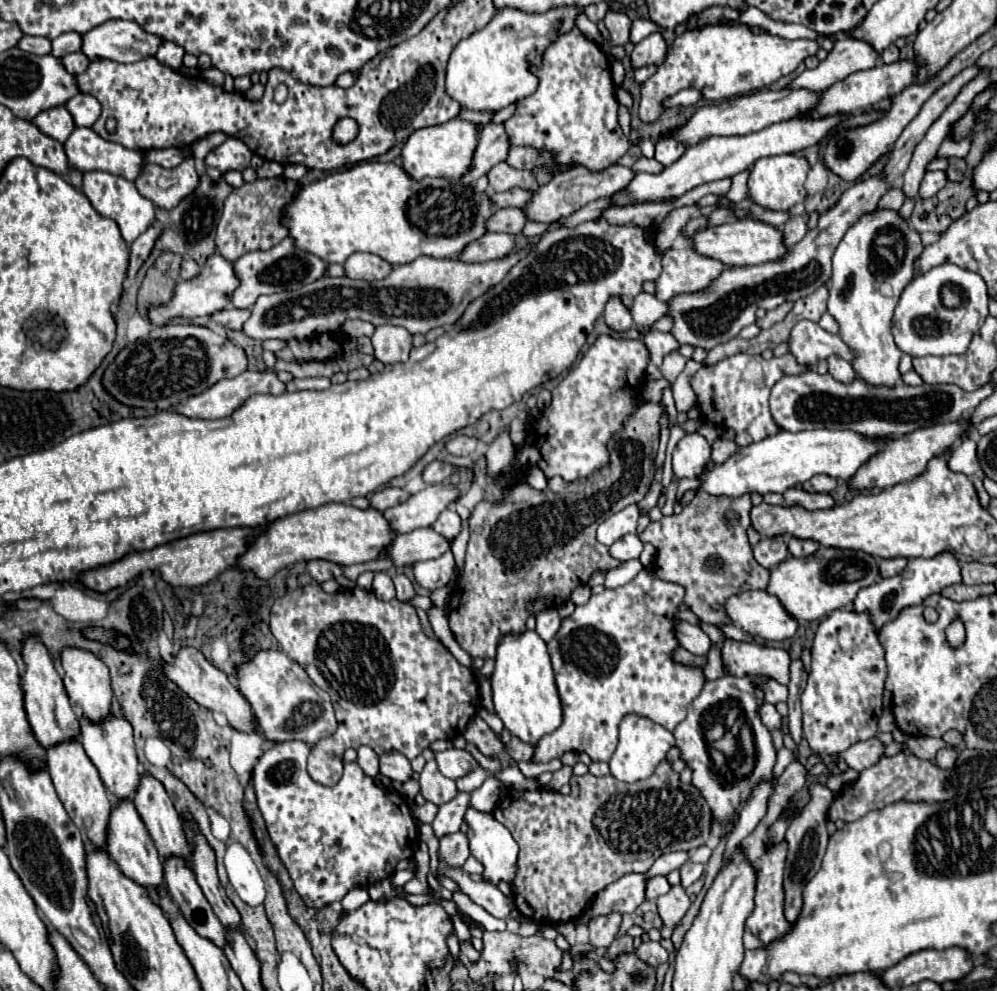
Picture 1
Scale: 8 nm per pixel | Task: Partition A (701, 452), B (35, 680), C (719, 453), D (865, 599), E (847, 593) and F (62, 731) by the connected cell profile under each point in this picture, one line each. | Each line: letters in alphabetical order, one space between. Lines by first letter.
A
B F
C
D
E

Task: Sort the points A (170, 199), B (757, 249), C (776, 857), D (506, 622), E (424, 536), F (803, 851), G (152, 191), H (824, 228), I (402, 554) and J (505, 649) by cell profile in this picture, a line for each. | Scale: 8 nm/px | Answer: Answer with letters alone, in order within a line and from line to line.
A G
B
C
D
E I
F
H
J

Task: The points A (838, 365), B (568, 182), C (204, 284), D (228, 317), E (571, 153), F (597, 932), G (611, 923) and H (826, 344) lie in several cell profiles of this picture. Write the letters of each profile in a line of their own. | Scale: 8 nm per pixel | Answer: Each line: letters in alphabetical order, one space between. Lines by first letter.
A
B
C
D
E
F G
H

